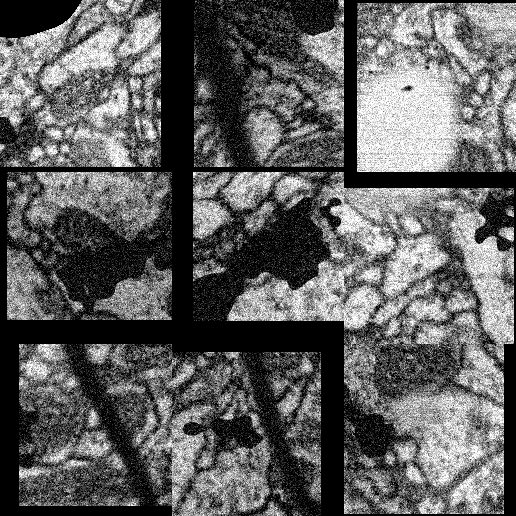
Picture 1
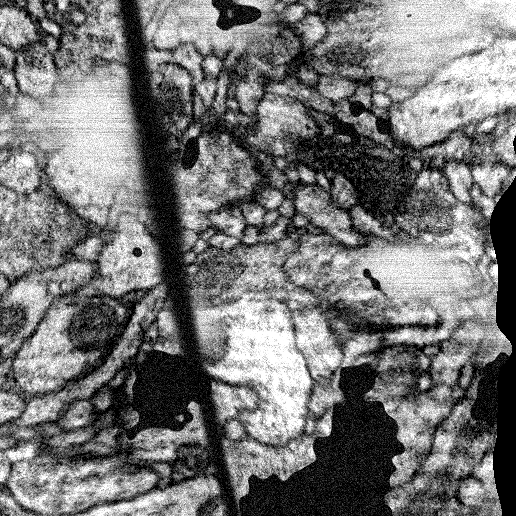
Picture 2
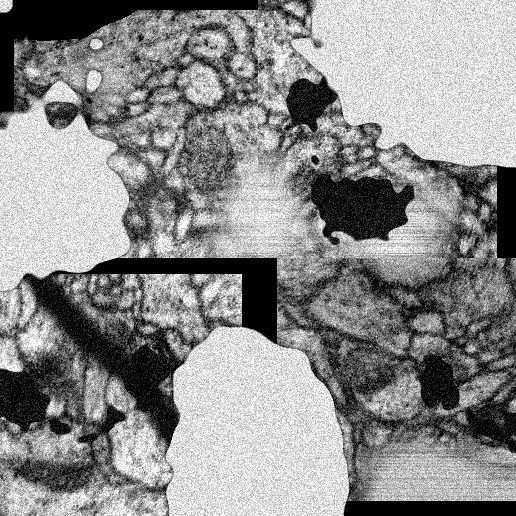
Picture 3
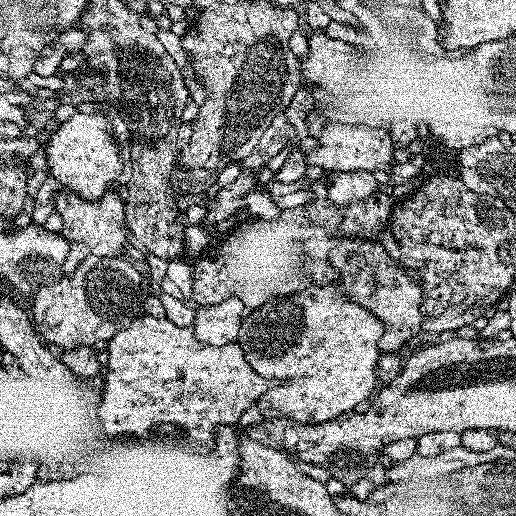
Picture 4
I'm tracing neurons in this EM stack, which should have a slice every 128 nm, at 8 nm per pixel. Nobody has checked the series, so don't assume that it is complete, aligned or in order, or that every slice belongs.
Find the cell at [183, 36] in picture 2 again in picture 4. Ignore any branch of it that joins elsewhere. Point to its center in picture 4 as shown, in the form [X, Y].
[329, 5]

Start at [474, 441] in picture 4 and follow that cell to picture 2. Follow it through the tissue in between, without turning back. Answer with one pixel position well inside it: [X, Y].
[471, 493]

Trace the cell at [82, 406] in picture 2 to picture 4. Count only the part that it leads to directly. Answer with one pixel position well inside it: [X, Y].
[84, 363]

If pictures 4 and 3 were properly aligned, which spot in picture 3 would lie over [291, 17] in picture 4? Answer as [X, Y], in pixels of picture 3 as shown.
[190, 116]

